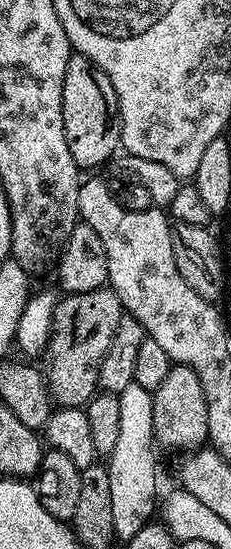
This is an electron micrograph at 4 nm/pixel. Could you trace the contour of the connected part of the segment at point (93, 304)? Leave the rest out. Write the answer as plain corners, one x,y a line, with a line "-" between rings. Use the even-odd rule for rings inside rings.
111,289
79,293
78,295
66,294
58,298
57,308
53,310
53,332
49,335
49,344
45,346
43,360
43,374
45,382
49,384
49,393
54,404
61,407
80,407
98,394
99,369
107,349
111,349
111,339
115,337
115,329
119,329
119,321
123,308
119,297

